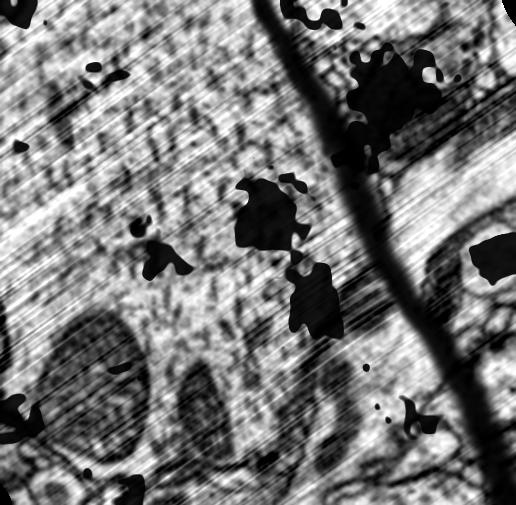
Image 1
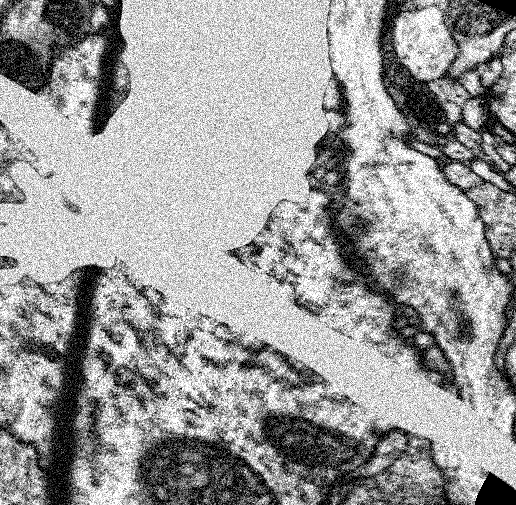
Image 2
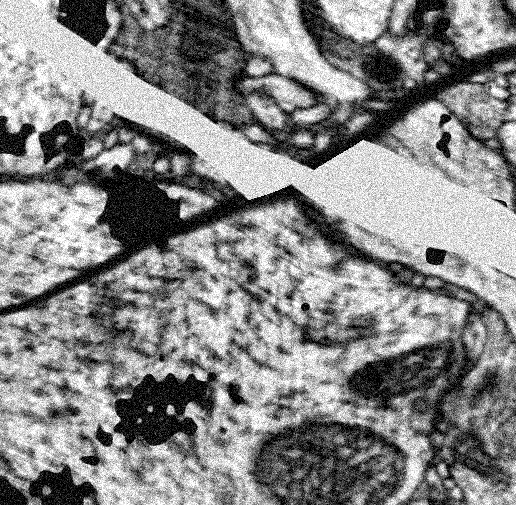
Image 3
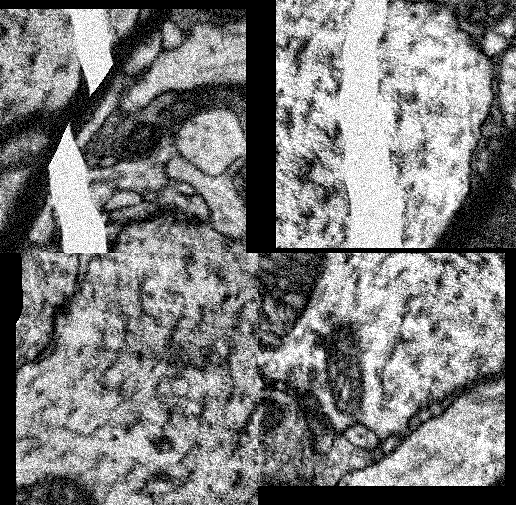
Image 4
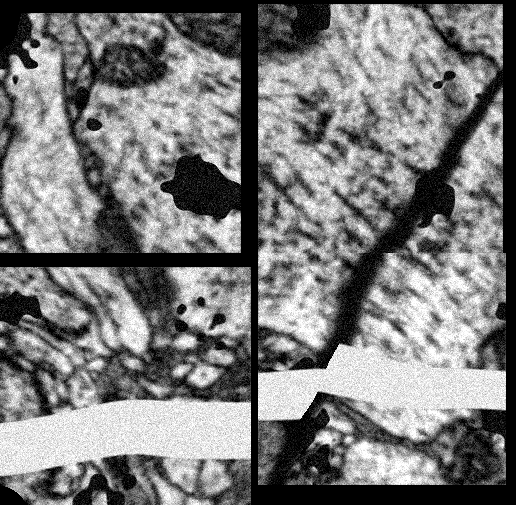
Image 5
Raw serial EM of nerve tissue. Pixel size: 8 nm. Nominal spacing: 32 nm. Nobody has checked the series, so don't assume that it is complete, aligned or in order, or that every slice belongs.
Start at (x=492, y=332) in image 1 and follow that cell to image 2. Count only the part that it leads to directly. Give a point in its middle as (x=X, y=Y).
(x=471, y=81)

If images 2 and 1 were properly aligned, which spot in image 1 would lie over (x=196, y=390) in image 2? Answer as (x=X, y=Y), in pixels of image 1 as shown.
(x=177, y=308)

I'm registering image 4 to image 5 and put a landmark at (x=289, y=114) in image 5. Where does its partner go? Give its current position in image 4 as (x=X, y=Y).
(x=158, y=504)

